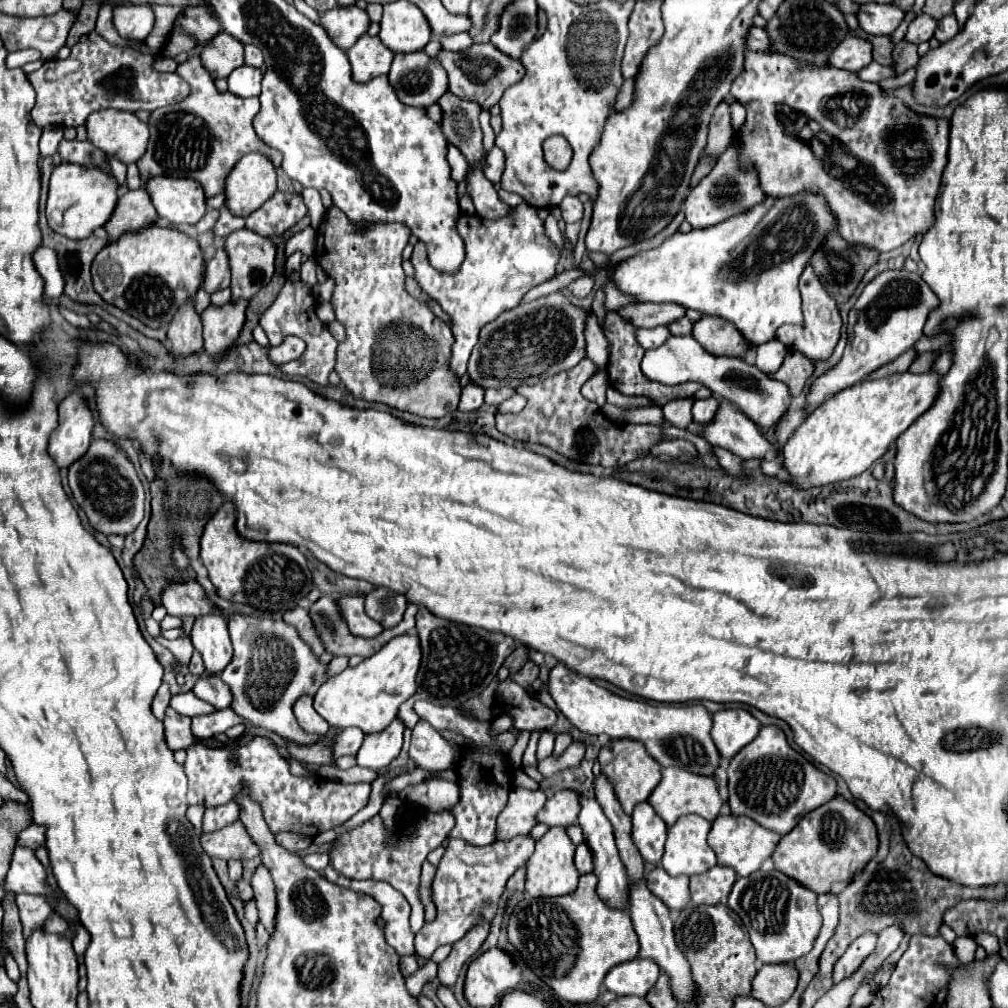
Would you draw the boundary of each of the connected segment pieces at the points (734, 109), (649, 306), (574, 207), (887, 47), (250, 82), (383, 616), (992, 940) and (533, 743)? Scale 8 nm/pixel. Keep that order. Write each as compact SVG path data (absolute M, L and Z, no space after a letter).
M731 101L729 109L731 109L731 123L735 129L739 129L741 123L745 121L745 107L739 101Z
M631 303L621 307L619 313L635 327L653 329L657 325L669 325L685 317L687 309L677 303Z
M565 197L563 203L561 203L561 211L563 211L565 223L581 221L581 217L583 217L583 203L577 197Z
M857 31L857 35L859 37L865 37L865 39L871 39L871 43L875 45L875 49L873 49L873 57L875 57L875 61L877 63L881 63L881 65L889 65L889 67L893 67L893 41L891 41L891 37L887 35L887 37L871 37L871 35L867 35L865 31Z
M241 65L227 77L227 83L229 83L229 91L233 95L253 97L253 95L261 93L261 79L263 79L261 69Z
M377 587L365 597L365 613L383 627L395 627L407 607L407 599L391 589Z
M977 933L977 935L975 935L975 941L977 941L981 947L985 947L987 953L999 951L999 941L997 941L997 937L991 935L991 933Z
M533 731L531 733L531 739L529 739L529 745L527 745L527 749L525 749L525 753L523 753L523 765L533 765L533 767L537 767L537 755L535 755L535 751L537 751L537 739L539 739L539 731Z

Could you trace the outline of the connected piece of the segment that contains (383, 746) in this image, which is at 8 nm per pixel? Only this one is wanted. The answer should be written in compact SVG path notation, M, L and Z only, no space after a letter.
M395 719L385 731L379 731L377 735L365 735L363 745L355 755L357 765L373 769L375 773L389 767L389 763L401 751L403 729L405 725L401 725L401 719Z

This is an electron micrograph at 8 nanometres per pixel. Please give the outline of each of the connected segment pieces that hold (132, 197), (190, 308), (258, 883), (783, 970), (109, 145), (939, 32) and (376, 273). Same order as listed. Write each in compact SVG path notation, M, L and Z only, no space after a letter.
M141 187L137 191L127 191L119 197L113 215L105 223L105 231L109 235L109 241L115 241L121 237L121 233L153 225L157 219L159 217L155 213L155 207L149 201L147 191Z
M193 297L185 301L185 307L179 307L173 323L167 327L167 337L171 341L173 355L191 355L203 347L201 315L195 311Z
M259 865L253 871L251 887L253 887L253 893L255 893L255 905L257 905L257 911L259 911L259 921L265 925L265 929L269 933L273 933L275 911L277 911L277 905L275 905L275 887L273 887L269 871L263 865Z
M791 963L763 965L751 985L751 995L755 999L763 1001L767 1007L777 1007L793 995L797 987L797 969Z
M101 109L87 117L85 127L87 141L123 163L135 163L147 149L149 129L135 113Z
M947 15L945 19L941 19L939 25L937 25L937 29L935 29L935 37L941 43L953 39L957 33L959 33L959 25L957 25L957 19L953 15Z
M329 207L319 229L315 259L317 265L335 281L331 295L337 321L345 327L345 341L337 347L335 371L343 385L357 399L379 401L389 407L411 411L423 417L443 417L457 409L461 395L461 379L449 367L453 333L425 303L419 303L405 291L405 271L401 267L401 253L409 241L409 229L403 223L379 223L365 233L359 233L345 213Z

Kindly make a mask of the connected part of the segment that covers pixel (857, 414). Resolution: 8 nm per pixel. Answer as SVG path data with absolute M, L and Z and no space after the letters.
M933 369L925 373L893 373L881 379L863 379L861 383L839 391L837 395L825 399L821 407L809 413L805 423L795 431L795 435L787 441L783 449L783 465L787 473L791 475L793 483L797 487L819 487L819 485L829 485L835 481L851 479L861 475L865 469L869 469L879 457L885 455L889 445L917 419L921 417L937 399L939 387L941 387L941 375Z

